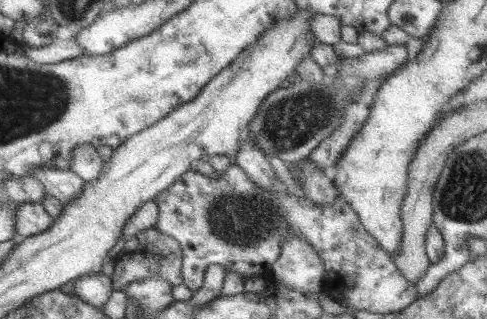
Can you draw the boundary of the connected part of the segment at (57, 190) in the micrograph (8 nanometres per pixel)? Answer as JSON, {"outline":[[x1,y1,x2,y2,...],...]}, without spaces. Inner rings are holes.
{"outline":[[44,166,34,172,34,177,44,183,49,195,59,197,65,204,73,204,82,195,87,181,73,168,63,170]]}

